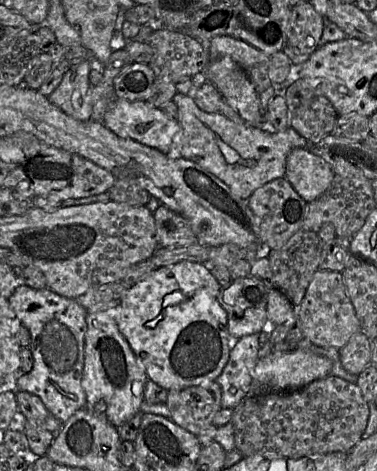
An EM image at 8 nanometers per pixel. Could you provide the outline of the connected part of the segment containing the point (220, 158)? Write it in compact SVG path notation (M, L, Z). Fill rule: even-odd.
M177 93L173 100L177 106L180 131L174 137L167 156L197 163L228 185L239 198L248 199L266 183L284 177L290 151L307 147L308 141L291 127L268 133L247 122L236 123L221 113L204 112L189 95Z

